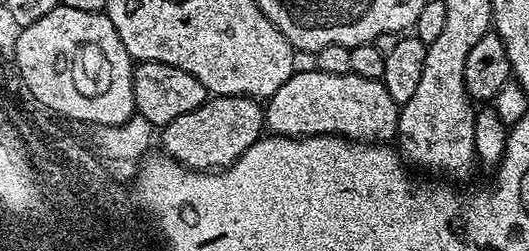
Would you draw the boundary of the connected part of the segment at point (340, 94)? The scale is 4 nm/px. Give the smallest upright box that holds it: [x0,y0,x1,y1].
[264,67,399,143]

